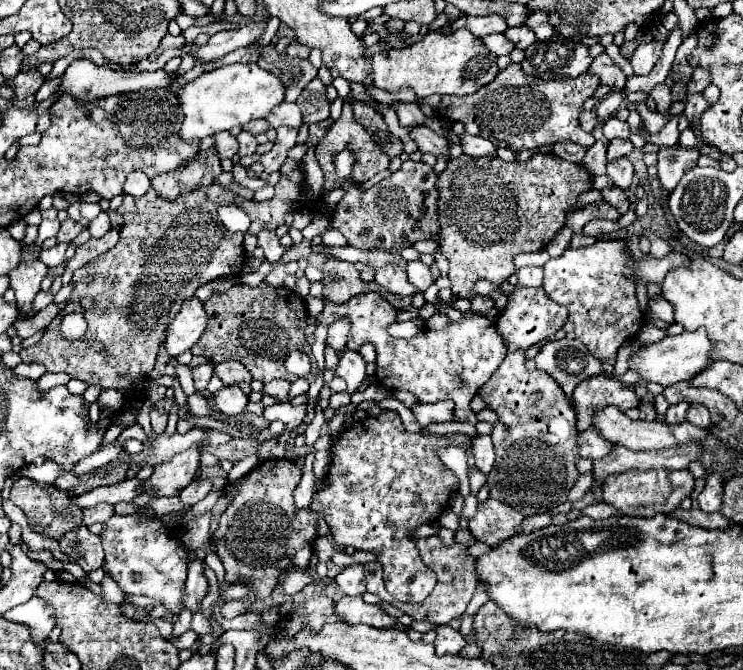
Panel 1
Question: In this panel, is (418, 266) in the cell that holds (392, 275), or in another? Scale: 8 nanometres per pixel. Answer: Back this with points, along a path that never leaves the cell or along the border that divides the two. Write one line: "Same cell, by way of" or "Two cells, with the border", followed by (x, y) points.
Two cells, with the border (405, 266), (408, 281), (419, 291)

